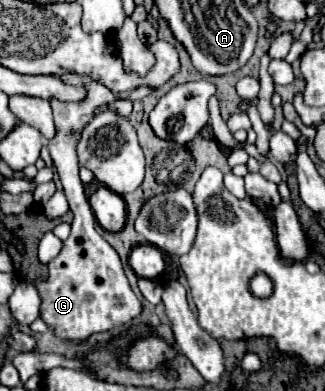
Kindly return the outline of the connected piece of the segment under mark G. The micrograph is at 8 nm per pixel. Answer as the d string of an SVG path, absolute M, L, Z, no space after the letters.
M64 74L60 78L66 84L84 84L88 88L86 100L78 102L78 104L50 100L58 134L48 142L48 150L50 150L52 162L56 166L58 178L64 186L66 198L70 202L70 210L74 212L72 234L64 240L62 252L54 260L48 262L46 278L36 278L36 280L20 278L20 280L34 284L36 290L40 292L40 296L42 296L40 316L46 322L46 326L54 332L54 336L68 340L68 342L86 342L96 332L108 332L118 326L130 324L134 318L138 318L142 314L142 302L130 288L130 282L124 274L118 252L96 232L96 218L94 218L94 212L84 194L84 186L78 178L76 144L78 144L80 132L92 120L92 112L100 104L114 102L114 94L106 86L94 82L88 76Z

